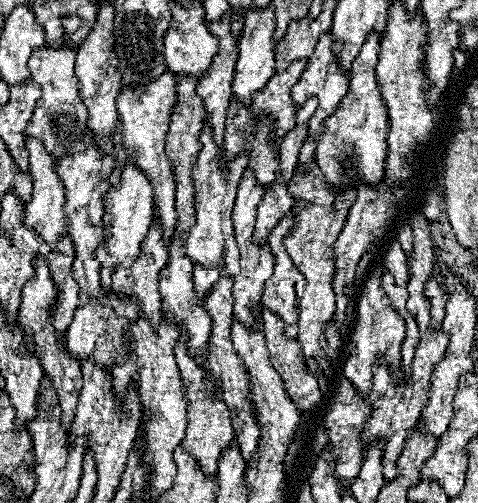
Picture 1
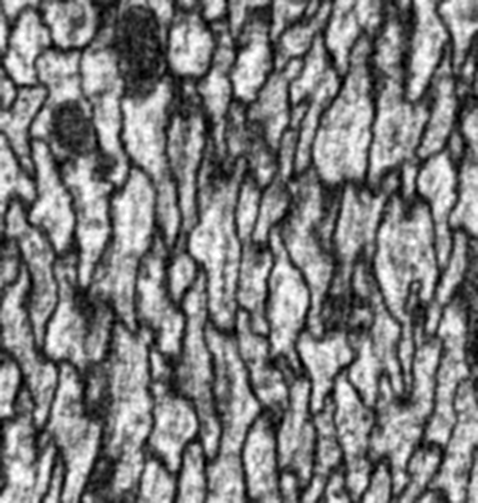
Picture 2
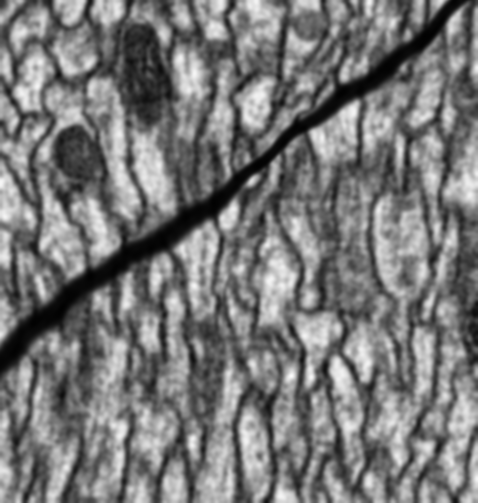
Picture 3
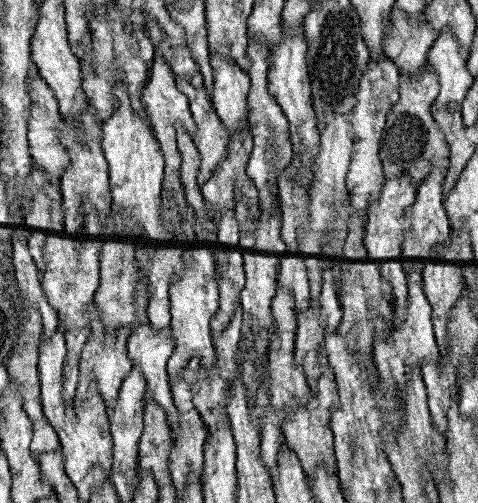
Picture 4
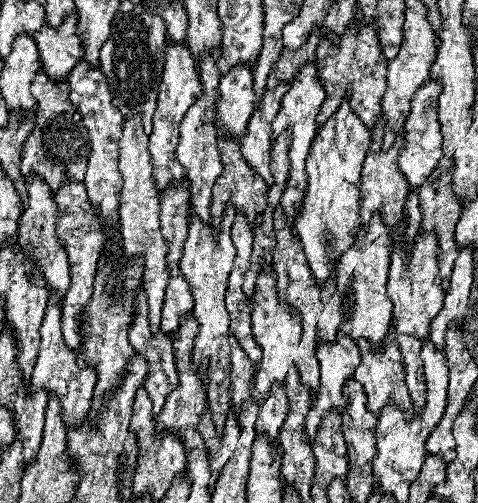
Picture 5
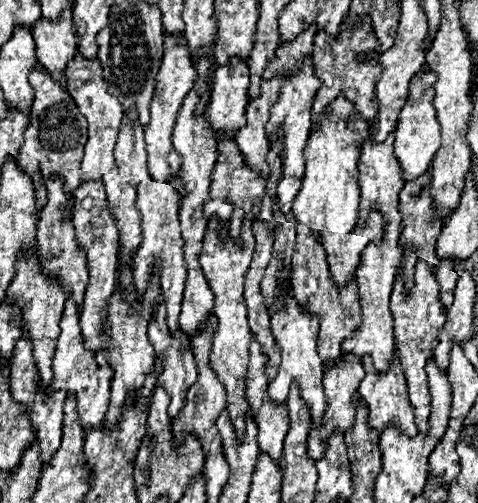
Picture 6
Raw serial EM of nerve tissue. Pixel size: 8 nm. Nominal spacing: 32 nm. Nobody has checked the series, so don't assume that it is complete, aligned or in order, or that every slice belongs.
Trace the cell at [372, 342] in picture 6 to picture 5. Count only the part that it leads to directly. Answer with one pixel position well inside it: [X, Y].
[373, 311]

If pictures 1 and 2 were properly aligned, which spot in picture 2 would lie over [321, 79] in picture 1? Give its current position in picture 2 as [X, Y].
[317, 74]

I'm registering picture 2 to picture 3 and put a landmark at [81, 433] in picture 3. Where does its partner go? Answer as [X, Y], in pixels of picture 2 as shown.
[99, 436]

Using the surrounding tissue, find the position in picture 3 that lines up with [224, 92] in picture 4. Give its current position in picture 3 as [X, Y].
[259, 110]

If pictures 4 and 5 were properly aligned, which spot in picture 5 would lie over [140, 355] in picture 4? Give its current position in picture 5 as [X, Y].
[346, 360]

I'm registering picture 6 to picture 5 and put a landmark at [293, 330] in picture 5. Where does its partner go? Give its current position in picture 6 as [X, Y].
[312, 323]

